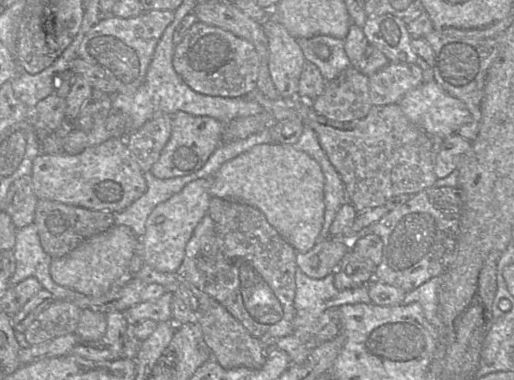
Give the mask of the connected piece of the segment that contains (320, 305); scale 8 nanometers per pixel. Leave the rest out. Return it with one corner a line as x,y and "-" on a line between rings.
300,268
295,271
296,292
294,298
295,318
293,321
294,330
291,335
286,336
290,339
315,340
319,332
318,319
320,315
331,307
338,307
344,304
372,303
368,285
361,285
339,290
334,285
334,275
338,268
334,269
324,278
315,279
307,276

